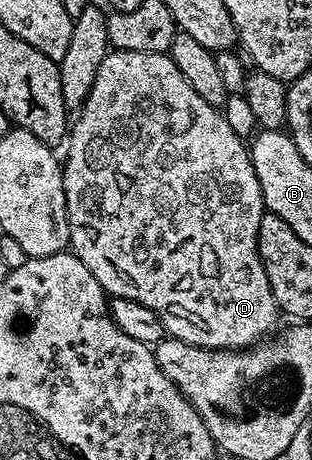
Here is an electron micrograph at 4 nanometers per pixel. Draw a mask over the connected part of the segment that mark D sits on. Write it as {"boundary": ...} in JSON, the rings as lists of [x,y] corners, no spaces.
{"boundary":[[[110,50],[103,57],[91,91],[75,116],[77,120],[74,123],[72,120],[67,131],[69,152],[63,155],[61,172],[69,218],[69,247],[73,254],[83,261],[83,265],[87,265],[87,269],[91,269],[91,273],[95,273],[95,281],[99,281],[99,285],[110,296],[147,305],[147,309],[151,309],[159,321],[163,321],[166,332],[172,338],[216,351],[240,351],[257,345],[276,325],[279,312],[267,281],[267,273],[263,269],[263,261],[257,252],[259,221],[267,212],[246,140],[237,135],[231,125],[227,125],[224,114],[218,108],[207,105],[207,101],[203,101],[203,97],[199,97],[199,93],[187,85],[187,77],[179,73],[179,65],[175,65],[167,53],[160,55]]]}

